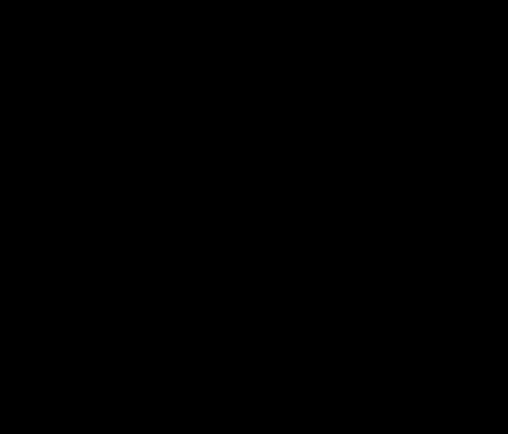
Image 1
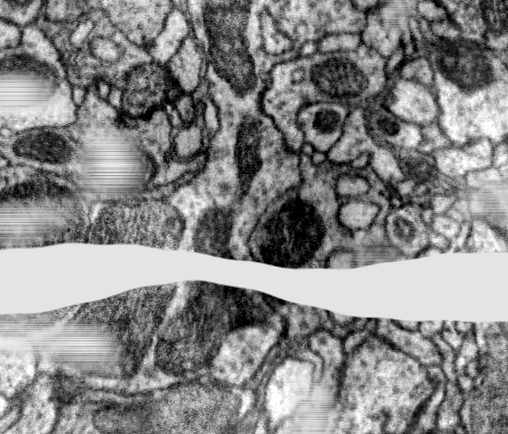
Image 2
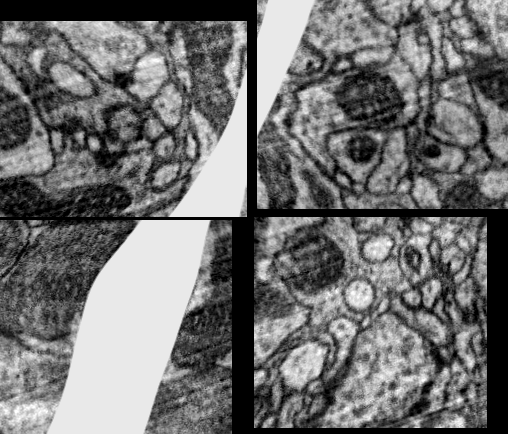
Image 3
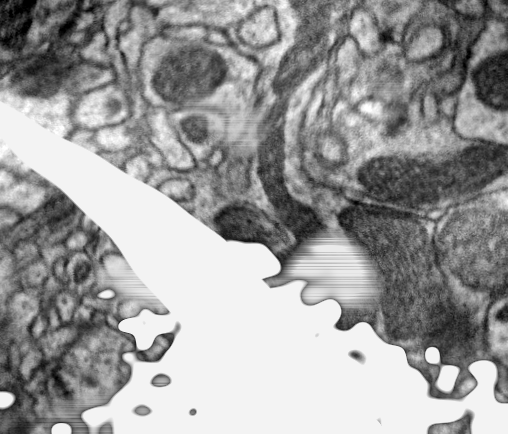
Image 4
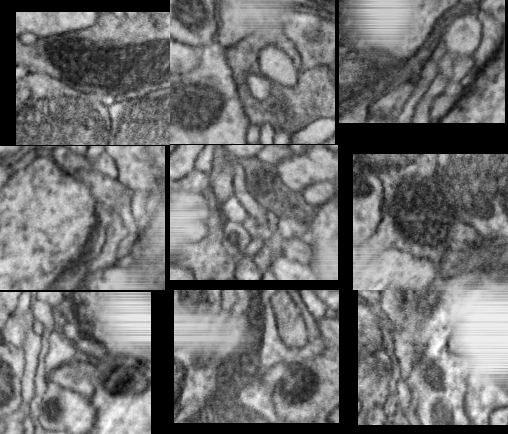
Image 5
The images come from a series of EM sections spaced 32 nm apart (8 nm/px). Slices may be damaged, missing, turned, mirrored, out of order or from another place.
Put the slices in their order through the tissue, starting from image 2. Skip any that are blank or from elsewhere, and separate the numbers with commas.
2, 3, 4, 5

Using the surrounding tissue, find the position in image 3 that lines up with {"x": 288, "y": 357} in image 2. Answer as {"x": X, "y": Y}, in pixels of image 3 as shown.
{"x": 304, "y": 342}

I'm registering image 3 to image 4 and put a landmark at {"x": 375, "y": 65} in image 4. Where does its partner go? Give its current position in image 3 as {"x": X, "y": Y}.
{"x": 138, "y": 107}

